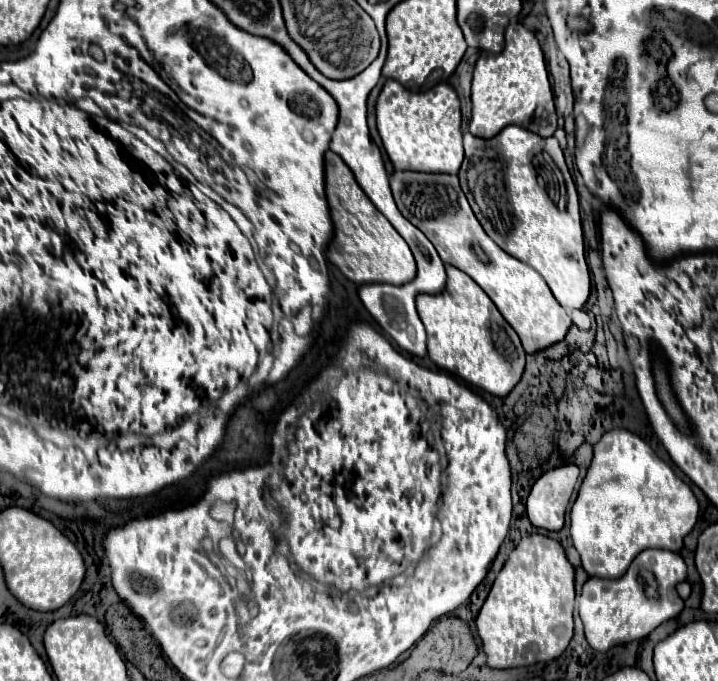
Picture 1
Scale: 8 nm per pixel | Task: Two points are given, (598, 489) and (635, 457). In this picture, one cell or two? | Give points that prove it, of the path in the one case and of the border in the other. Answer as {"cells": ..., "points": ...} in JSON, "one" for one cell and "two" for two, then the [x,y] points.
{"cells":"one","points":[[627,489]]}

